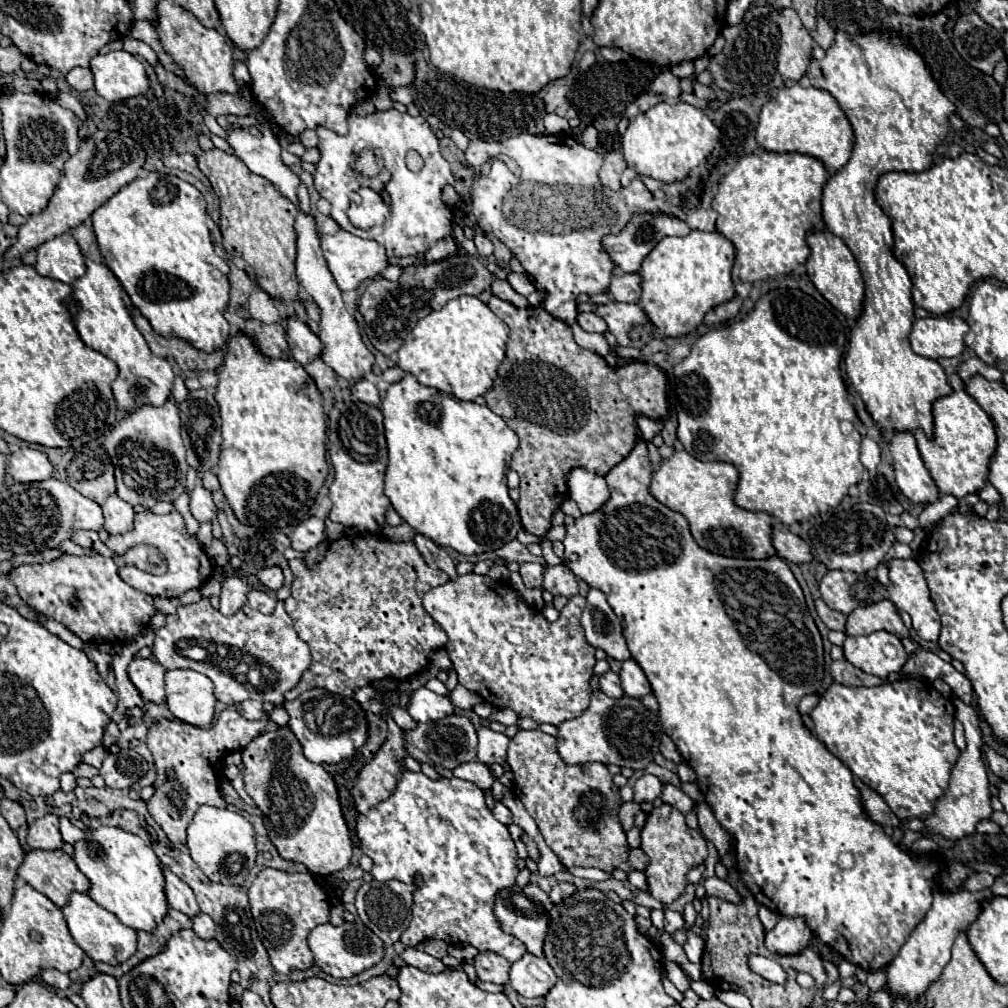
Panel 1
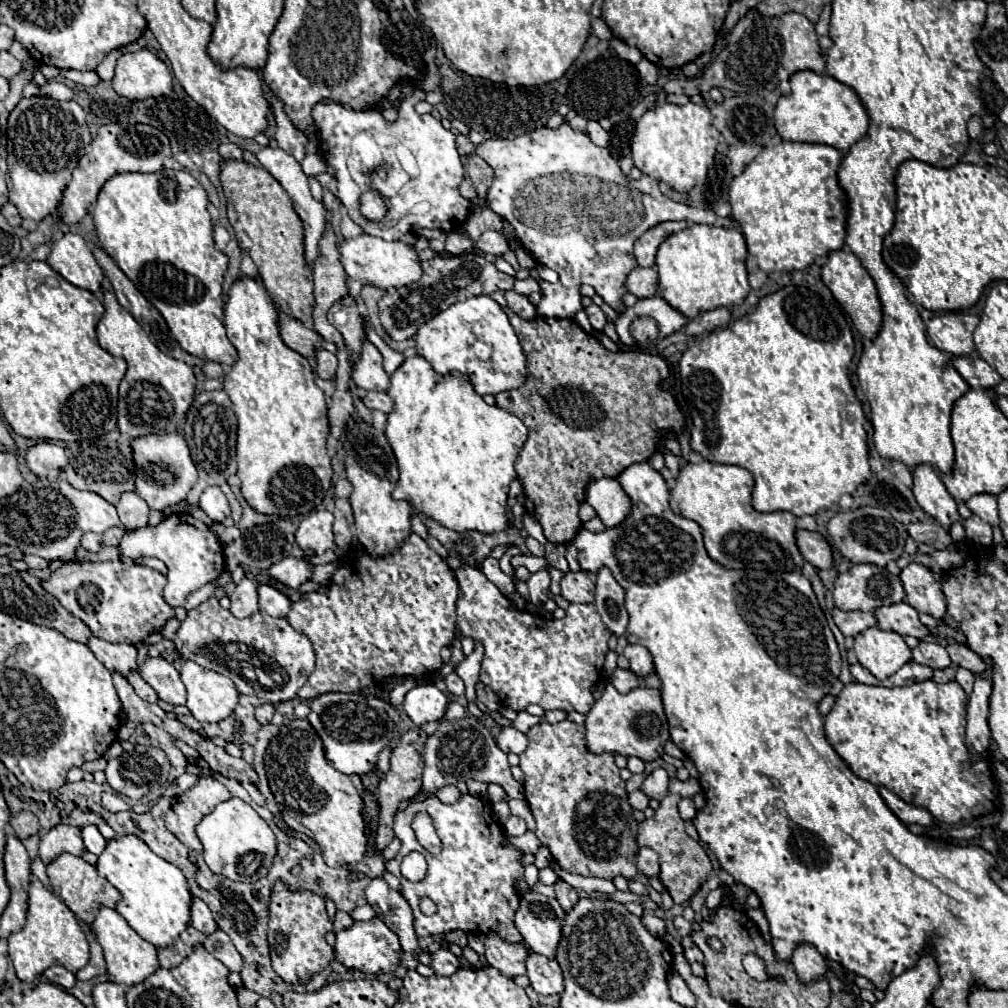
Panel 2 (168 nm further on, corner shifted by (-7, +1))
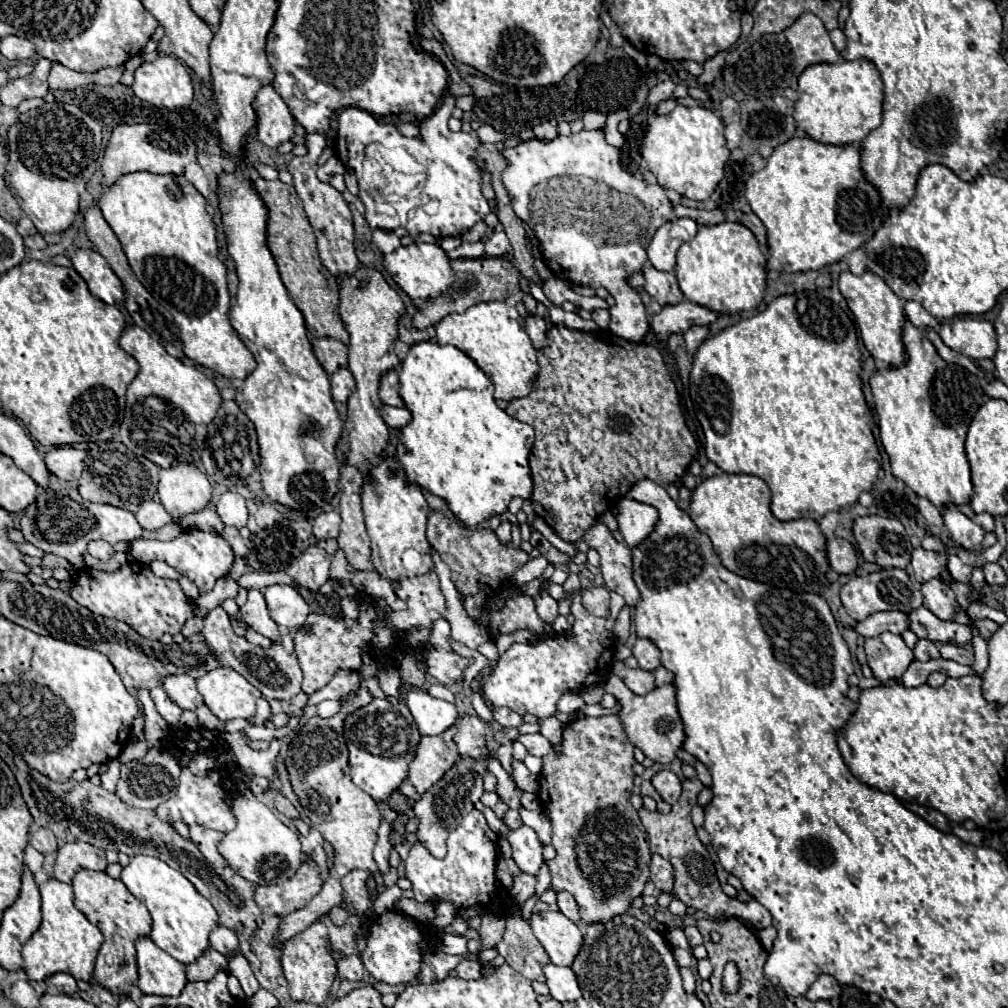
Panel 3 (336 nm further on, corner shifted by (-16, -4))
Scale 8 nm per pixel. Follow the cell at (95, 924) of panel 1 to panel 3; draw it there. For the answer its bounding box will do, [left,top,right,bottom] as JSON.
[136,937,186,995]

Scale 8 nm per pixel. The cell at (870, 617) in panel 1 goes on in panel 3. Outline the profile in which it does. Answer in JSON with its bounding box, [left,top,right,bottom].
[908,607,972,645]

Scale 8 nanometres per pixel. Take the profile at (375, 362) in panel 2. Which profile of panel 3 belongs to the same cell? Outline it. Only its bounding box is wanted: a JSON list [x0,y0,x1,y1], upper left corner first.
[380,369,402,407]

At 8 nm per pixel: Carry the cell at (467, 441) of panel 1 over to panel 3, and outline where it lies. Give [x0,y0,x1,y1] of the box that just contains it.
[396,341,534,527]

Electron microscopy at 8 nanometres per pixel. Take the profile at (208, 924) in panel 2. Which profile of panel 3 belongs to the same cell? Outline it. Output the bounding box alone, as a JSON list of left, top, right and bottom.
[210,925,238,955]

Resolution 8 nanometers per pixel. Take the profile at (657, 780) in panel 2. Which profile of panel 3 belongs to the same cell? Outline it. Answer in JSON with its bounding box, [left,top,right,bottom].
[652,771,682,803]

